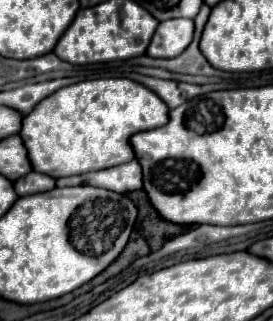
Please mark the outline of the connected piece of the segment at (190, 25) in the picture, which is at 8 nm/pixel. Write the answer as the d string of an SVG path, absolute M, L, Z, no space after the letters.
M164 20L158 24L152 42L146 50L152 58L174 58L182 54L182 50L190 44L194 34L194 22L192 20Z

